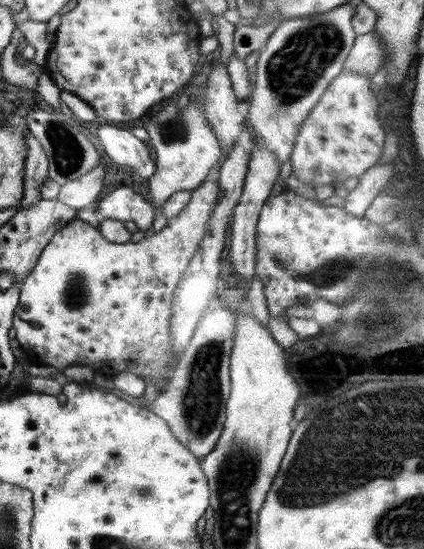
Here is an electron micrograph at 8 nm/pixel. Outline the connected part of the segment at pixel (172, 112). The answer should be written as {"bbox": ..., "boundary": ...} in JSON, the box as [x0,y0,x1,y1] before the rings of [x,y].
{"bbox":[144,96,222,205],"boundary":[[[192,96],[183,111],[179,111],[178,102],[169,103],[144,121],[144,128],[148,131],[151,145],[157,154],[156,170],[147,179],[149,193],[153,196],[153,203],[157,205],[164,204],[173,193],[192,192],[198,189],[214,176],[220,164],[222,158],[220,141],[209,127],[209,123],[205,121],[202,105],[201,98]]]}

